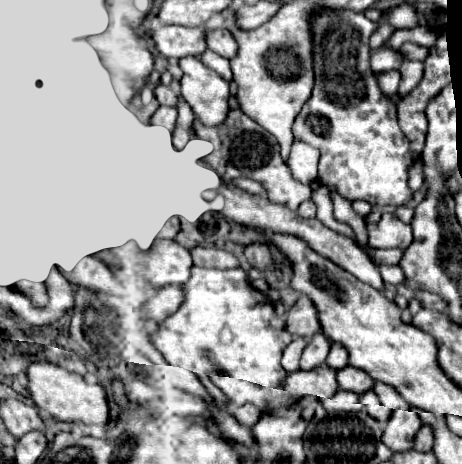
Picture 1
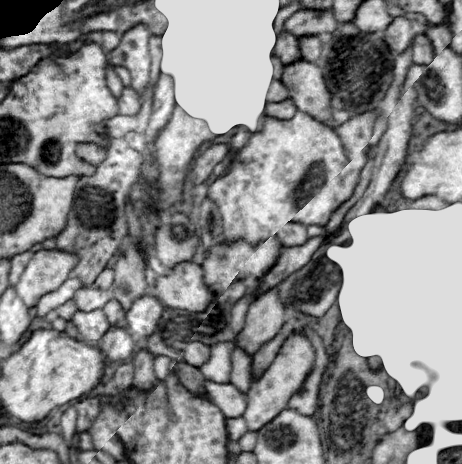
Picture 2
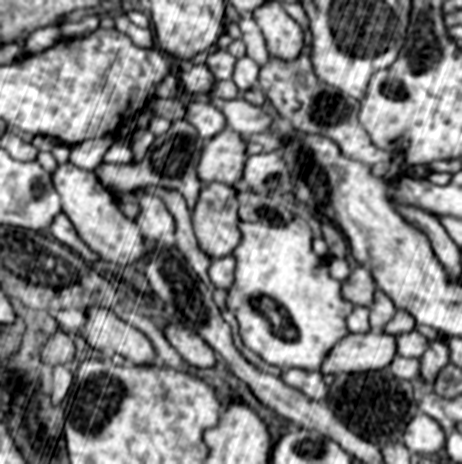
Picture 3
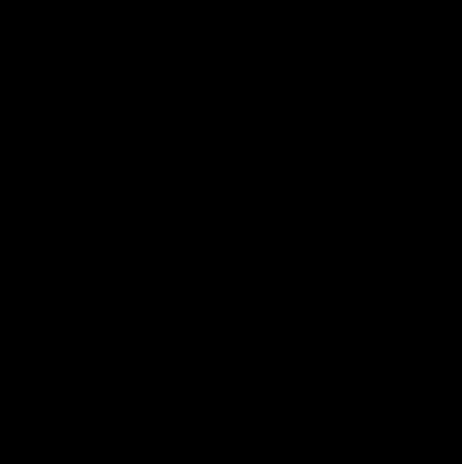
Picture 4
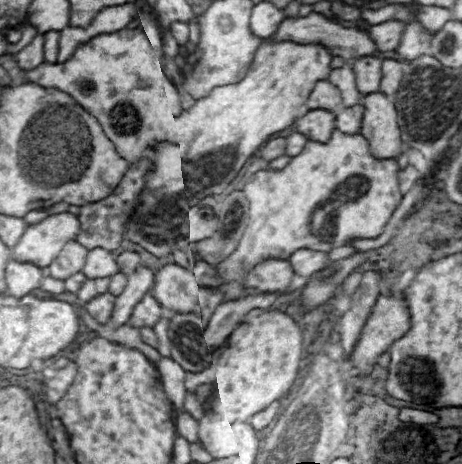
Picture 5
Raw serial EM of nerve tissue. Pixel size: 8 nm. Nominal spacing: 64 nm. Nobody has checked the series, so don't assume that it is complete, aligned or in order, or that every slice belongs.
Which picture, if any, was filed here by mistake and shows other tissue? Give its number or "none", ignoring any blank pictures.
none

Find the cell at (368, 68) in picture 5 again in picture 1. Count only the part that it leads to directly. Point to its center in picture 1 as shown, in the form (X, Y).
(350, 379)

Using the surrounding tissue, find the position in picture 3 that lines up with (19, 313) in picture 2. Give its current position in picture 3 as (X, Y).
(253, 3)

